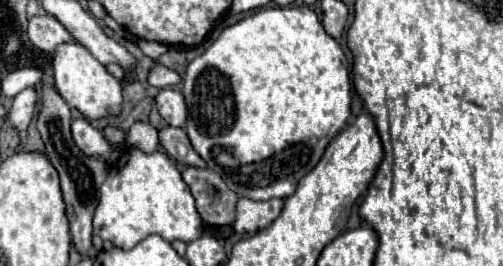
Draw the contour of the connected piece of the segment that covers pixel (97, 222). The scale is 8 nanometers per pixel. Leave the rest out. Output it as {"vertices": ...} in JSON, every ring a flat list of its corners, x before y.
{"vertices":[[129,147,111,167,109,177,101,185,101,197,93,217,93,233,103,241,111,241,119,249,133,249,153,233,167,241,181,239,189,243,201,237,203,221,197,215,195,199,187,183,181,179,173,159,165,151,143,153,141,149]]}

